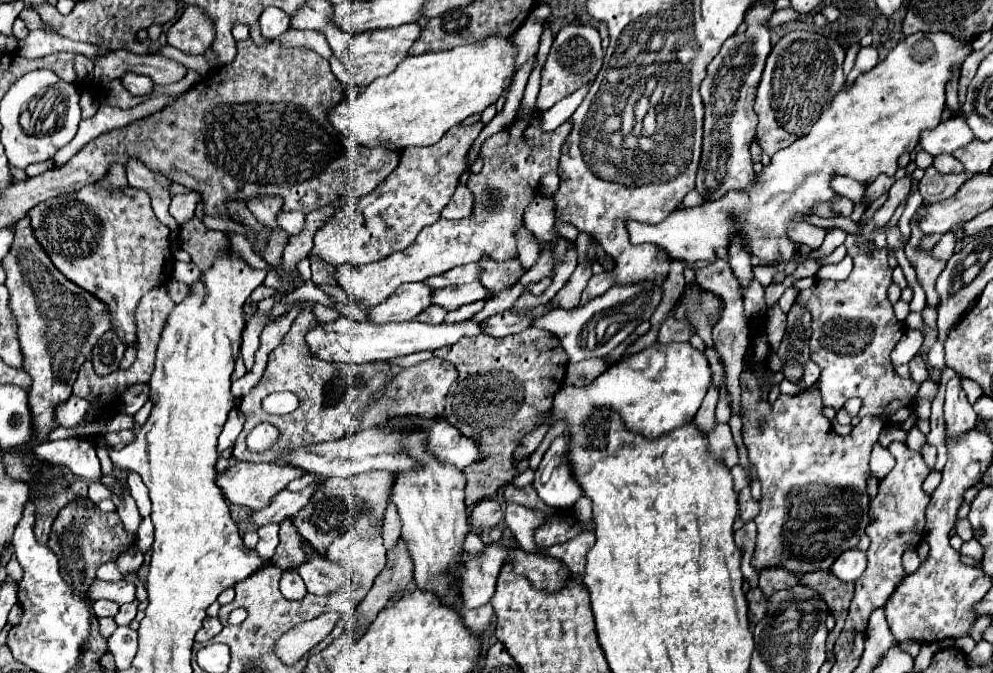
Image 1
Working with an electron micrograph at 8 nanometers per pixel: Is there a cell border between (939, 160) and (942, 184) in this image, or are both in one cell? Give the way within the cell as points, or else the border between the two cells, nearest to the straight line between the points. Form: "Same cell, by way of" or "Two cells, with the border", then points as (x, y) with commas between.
Two cells, with the border (933, 166), (936, 171), (939, 171), (941, 174), (944, 175), (960, 174), (963, 173), (965, 170)

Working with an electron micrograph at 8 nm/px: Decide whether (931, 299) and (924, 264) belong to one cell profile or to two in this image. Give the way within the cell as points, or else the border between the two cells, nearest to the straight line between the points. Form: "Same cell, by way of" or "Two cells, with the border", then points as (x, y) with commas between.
Same cell, by way of (926, 277)

